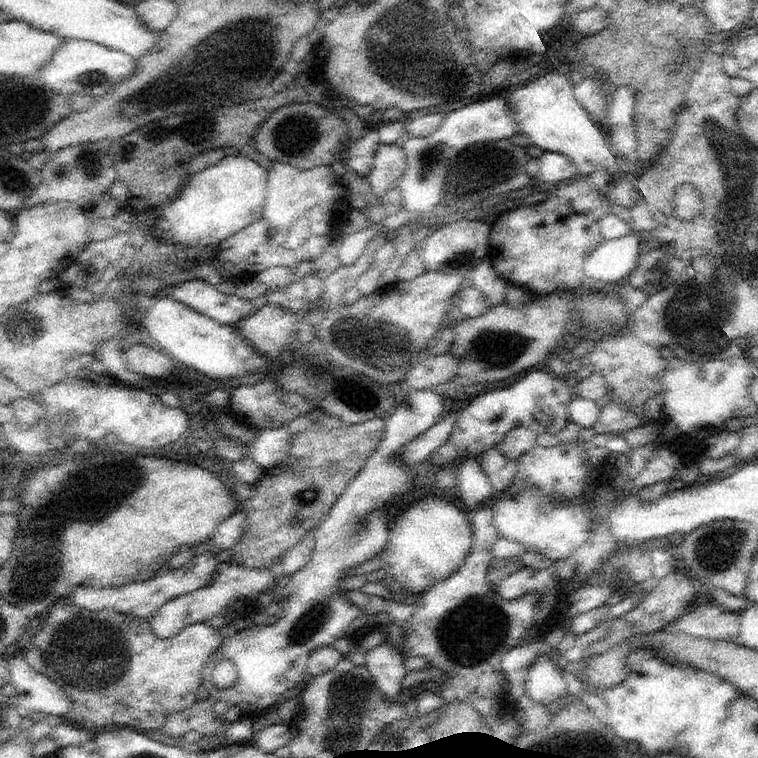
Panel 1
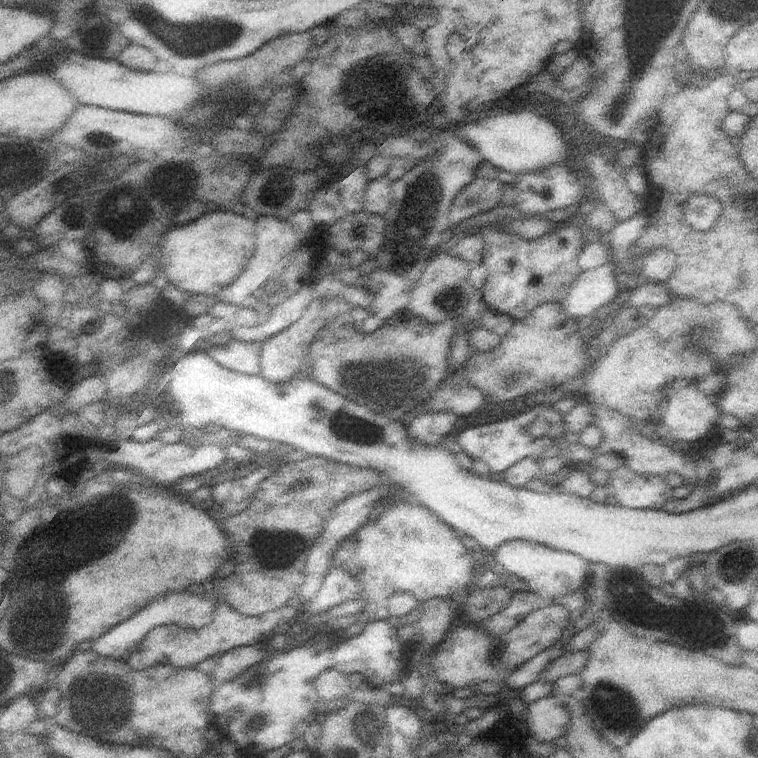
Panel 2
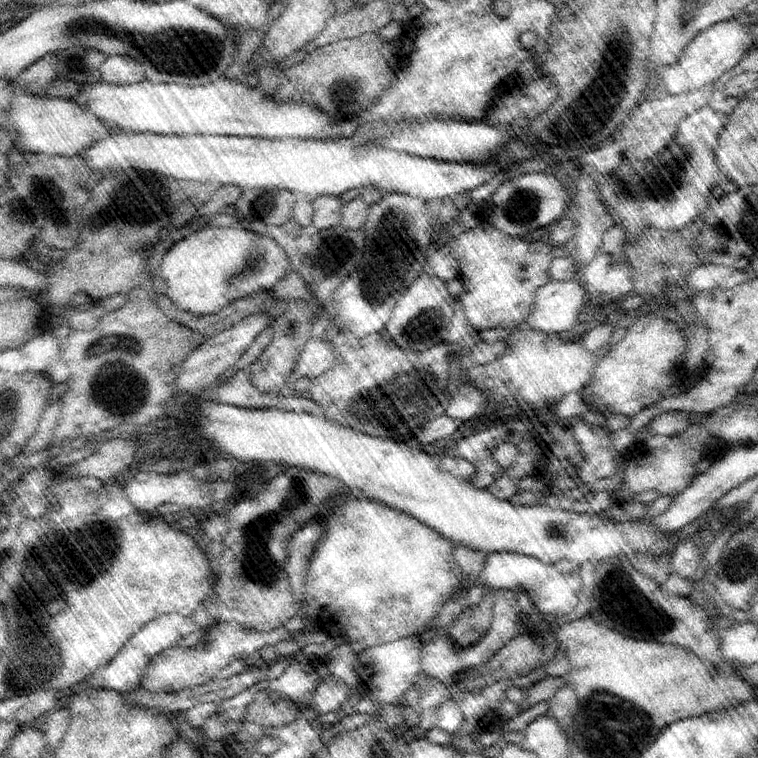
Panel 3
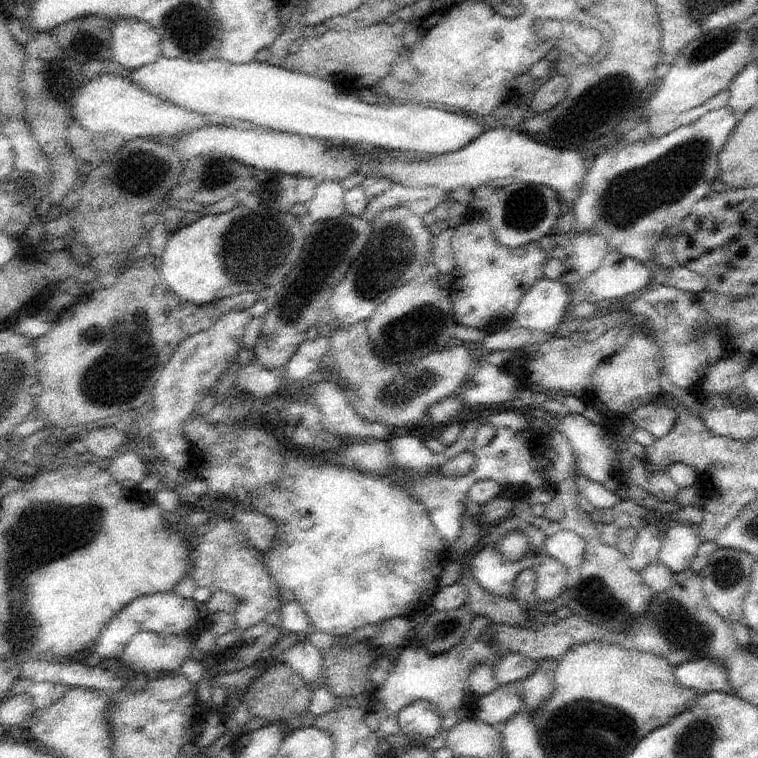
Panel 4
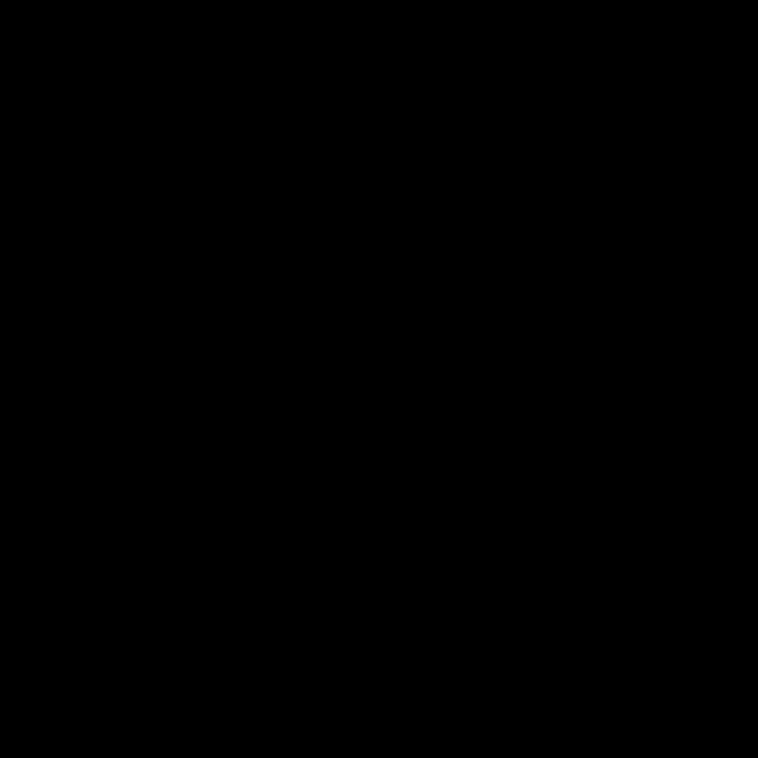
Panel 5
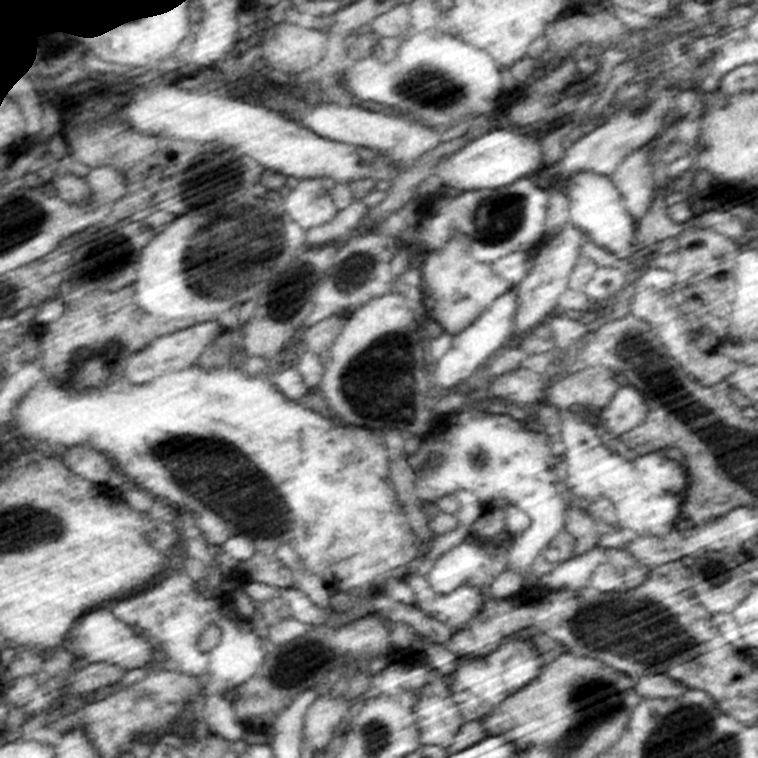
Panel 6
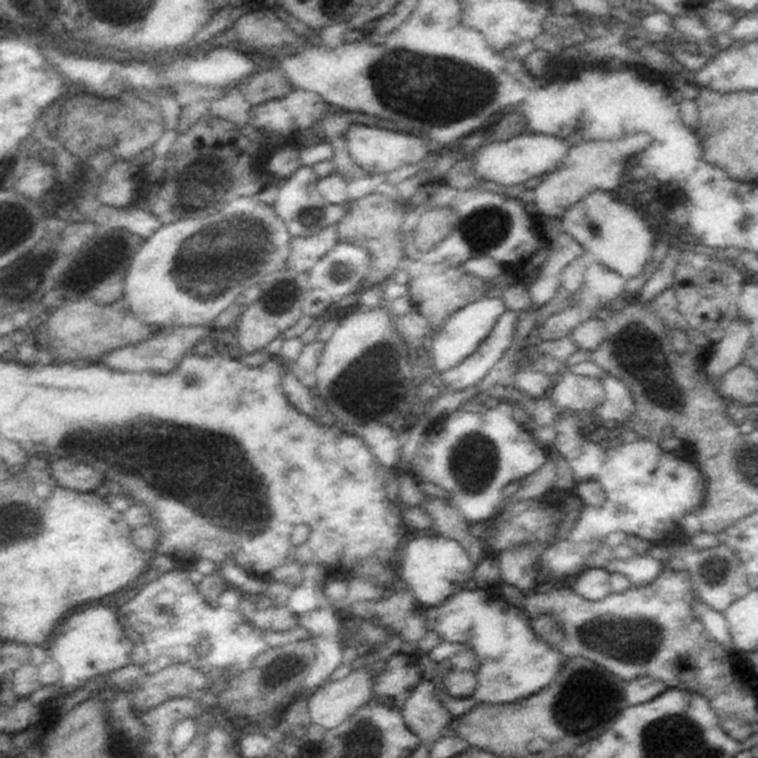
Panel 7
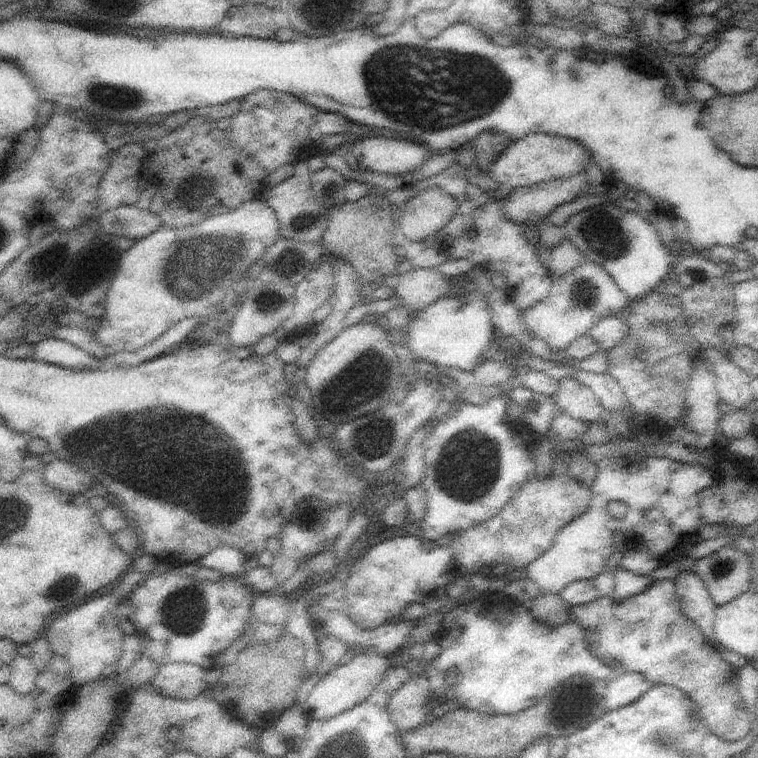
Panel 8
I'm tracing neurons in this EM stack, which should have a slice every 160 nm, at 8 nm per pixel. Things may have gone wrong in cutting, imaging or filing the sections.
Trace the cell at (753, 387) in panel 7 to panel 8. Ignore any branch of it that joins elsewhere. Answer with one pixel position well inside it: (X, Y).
(735, 387)

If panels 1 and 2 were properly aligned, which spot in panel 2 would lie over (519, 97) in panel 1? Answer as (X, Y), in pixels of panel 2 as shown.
(513, 125)

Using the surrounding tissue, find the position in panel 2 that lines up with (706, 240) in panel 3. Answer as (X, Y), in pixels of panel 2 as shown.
(720, 238)

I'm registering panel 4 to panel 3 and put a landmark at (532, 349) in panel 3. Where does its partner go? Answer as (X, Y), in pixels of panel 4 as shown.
(536, 345)

